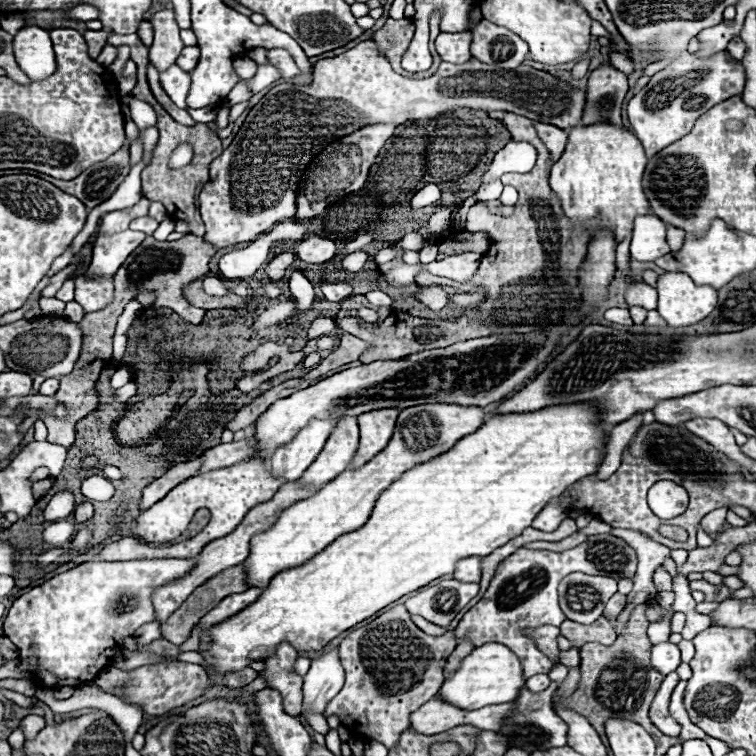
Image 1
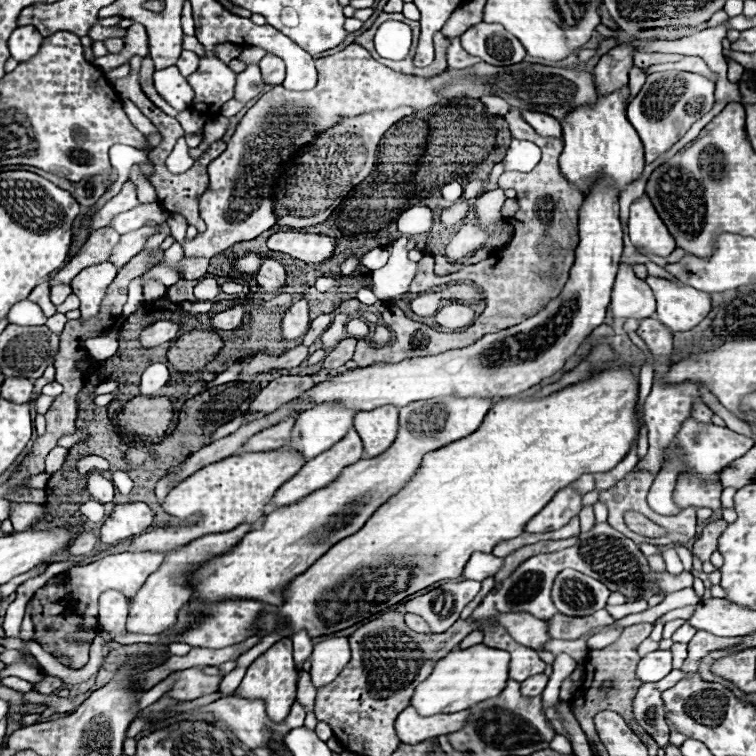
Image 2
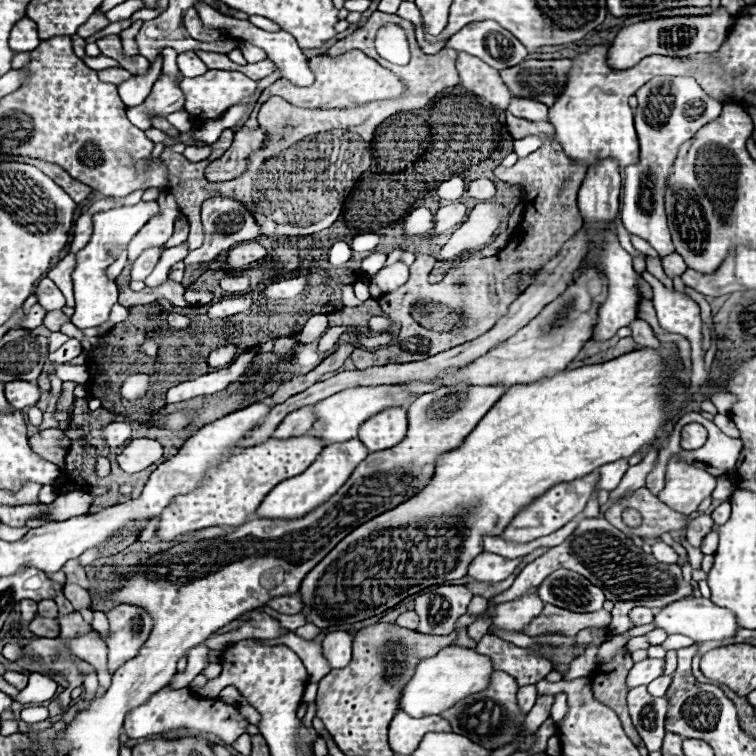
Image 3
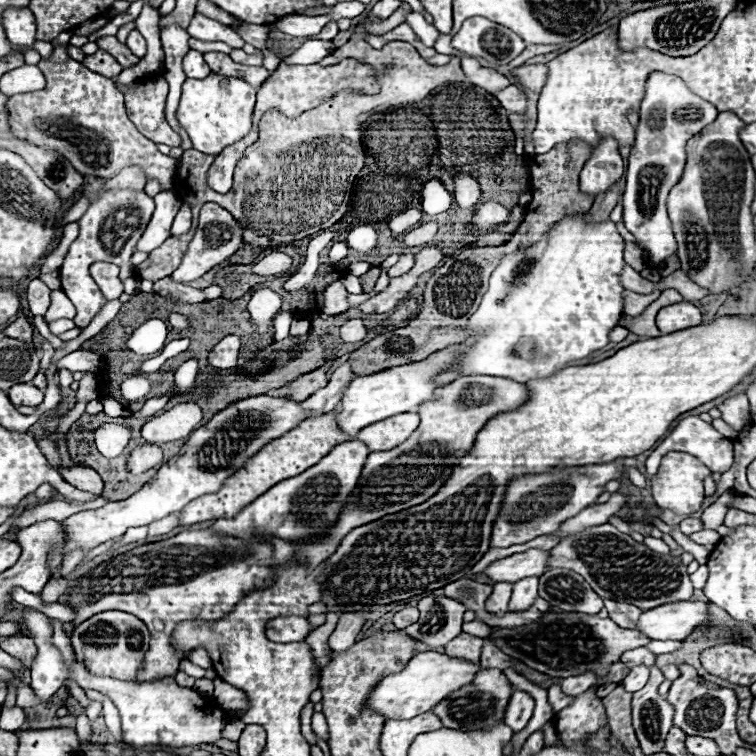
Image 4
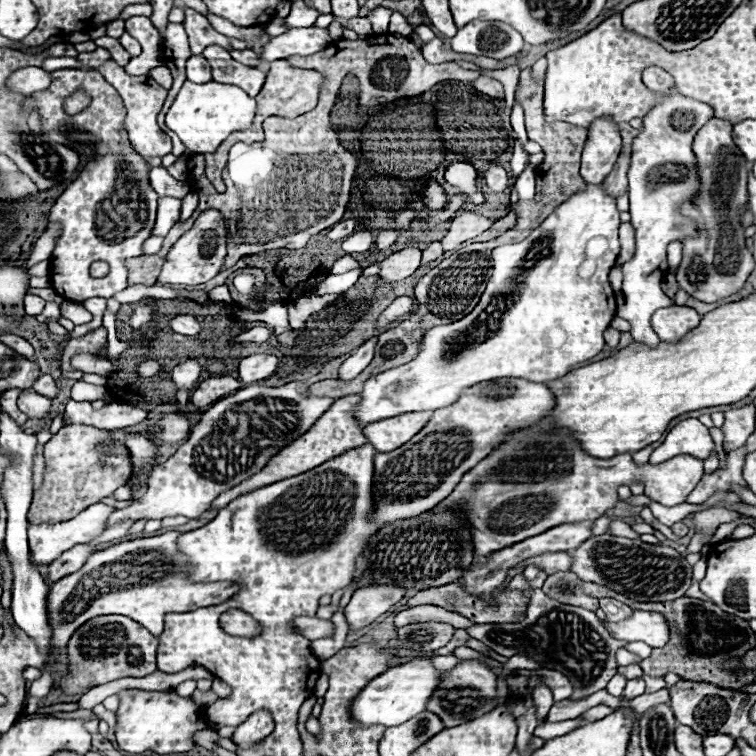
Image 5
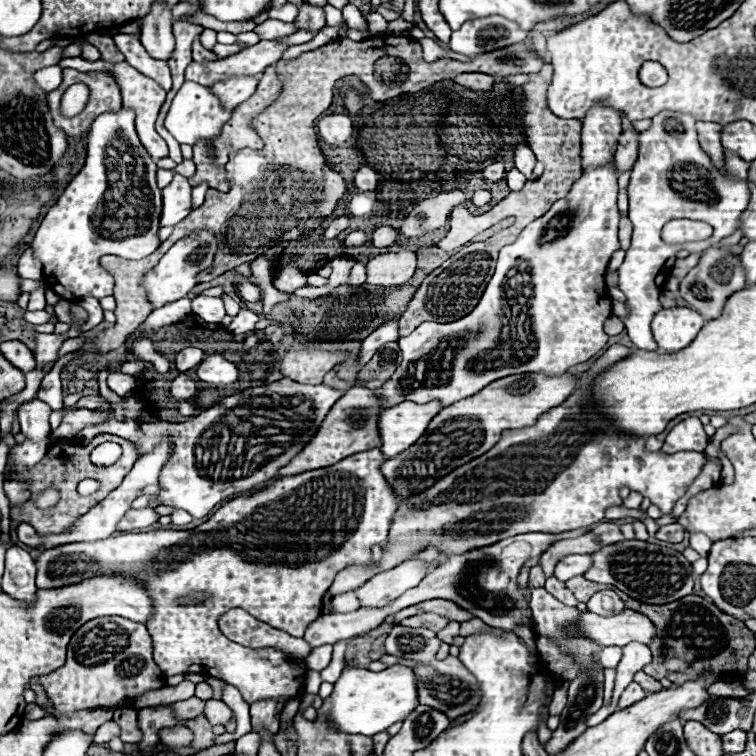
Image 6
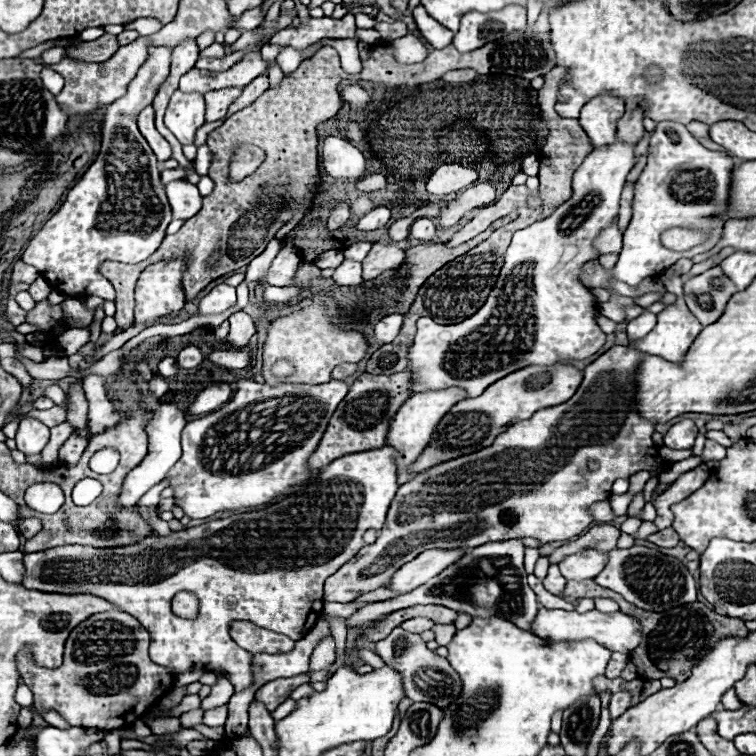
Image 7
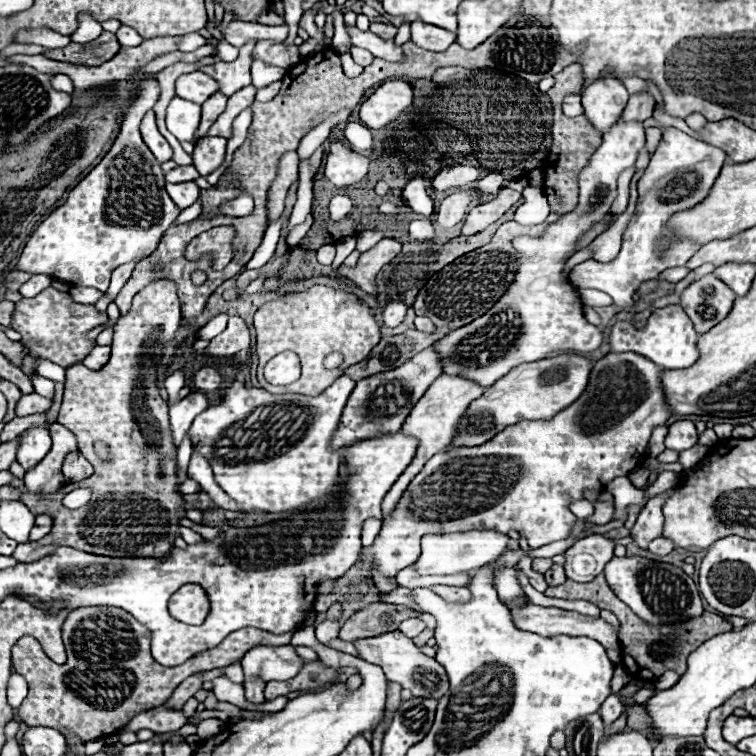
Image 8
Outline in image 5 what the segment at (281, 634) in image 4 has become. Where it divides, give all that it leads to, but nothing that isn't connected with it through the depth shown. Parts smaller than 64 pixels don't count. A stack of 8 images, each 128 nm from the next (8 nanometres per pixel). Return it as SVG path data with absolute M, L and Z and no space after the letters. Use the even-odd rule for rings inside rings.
M298 616L298 618L292 620L292 628L294 628L294 632L302 634L308 640L326 638L326 636L332 634L332 622L330 620L320 620L320 618Z

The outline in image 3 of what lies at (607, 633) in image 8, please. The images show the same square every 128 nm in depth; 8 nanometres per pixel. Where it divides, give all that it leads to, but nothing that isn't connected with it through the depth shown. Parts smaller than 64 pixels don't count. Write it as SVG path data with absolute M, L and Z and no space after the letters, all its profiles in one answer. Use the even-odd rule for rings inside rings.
M686 598L668 604L666 608L660 610L660 614L654 616L654 622L668 634L684 634L690 636L694 642L732 638L738 632L738 628L742 628L728 608L718 608L716 604L712 604L710 598Z

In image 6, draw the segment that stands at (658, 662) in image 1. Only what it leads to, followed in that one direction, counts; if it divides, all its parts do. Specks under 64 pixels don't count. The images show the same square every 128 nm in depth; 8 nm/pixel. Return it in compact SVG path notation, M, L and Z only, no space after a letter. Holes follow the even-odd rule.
M632 682L632 684L622 692L620 702L618 702L618 708L628 708L628 706L632 706L634 702L638 702L638 700L642 700L642 698L646 698L646 692L642 690L640 684Z

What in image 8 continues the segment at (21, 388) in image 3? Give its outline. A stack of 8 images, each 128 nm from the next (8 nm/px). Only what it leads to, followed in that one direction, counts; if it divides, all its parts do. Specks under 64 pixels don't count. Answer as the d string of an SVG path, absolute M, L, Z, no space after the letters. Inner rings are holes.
M32 426L24 434L20 434L16 458L28 470L36 466L48 454L50 446L52 446L52 440L50 440L48 430L40 426Z

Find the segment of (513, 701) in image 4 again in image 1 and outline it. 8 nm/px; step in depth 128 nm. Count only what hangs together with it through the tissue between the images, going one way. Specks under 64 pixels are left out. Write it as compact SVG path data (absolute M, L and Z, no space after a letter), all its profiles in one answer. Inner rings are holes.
M536 674L536 676L532 676L532 678L528 678L526 680L526 688L530 690L530 692L544 692L548 686L550 686L550 678L548 678L548 674Z

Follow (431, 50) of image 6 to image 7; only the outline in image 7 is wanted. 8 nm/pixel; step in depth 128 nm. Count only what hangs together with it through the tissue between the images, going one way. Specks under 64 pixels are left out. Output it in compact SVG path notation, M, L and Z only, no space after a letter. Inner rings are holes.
M408 34L404 38L398 40L390 40L390 46L394 46L394 56L398 62L404 64L412 64L412 62L422 62L428 56L428 48L426 42L414 34Z

